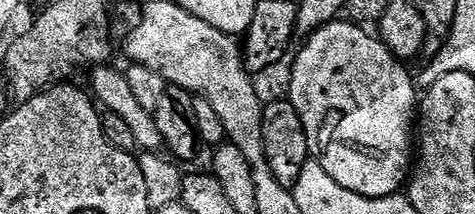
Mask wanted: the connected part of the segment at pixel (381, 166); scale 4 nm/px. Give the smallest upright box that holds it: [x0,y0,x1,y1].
[287,20,419,198]

